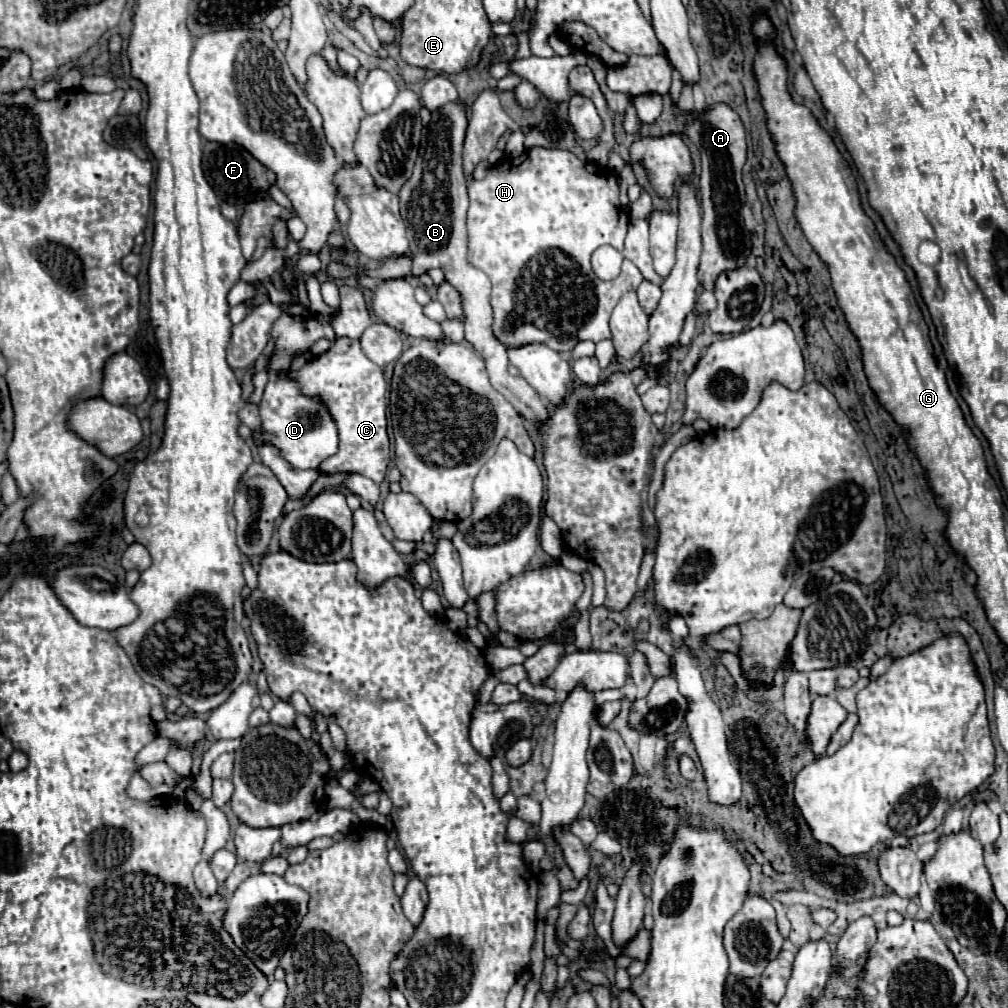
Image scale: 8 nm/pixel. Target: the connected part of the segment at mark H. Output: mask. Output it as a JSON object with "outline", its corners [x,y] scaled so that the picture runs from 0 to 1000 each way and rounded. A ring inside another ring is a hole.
{"outline":[[[529,146],[525,150],[521,150],[515,156],[501,156],[497,158],[493,164],[489,164],[483,174],[473,180],[469,178],[465,184],[465,209],[463,209],[463,229],[465,229],[465,257],[467,263],[475,265],[477,269],[483,271],[483,275],[487,277],[489,289],[487,289],[487,305],[489,305],[489,328],[491,334],[501,342],[501,344],[513,344],[519,340],[541,340],[543,344],[547,344],[549,348],[566,348],[570,344],[570,336],[578,338],[584,336],[588,340],[598,338],[598,336],[606,336],[606,328],[604,328],[604,316],[606,311],[610,307],[610,303],[614,301],[616,293],[630,289],[634,285],[634,281],[638,279],[636,269],[624,259],[618,257],[618,265],[616,271],[606,277],[606,279],[596,279],[590,275],[590,271],[586,269],[586,251],[596,245],[596,243],[606,243],[612,249],[618,249],[618,237],[622,231],[622,223],[624,223],[624,213],[622,207],[616,203],[614,199],[614,186],[612,186],[612,174],[602,168],[602,166],[594,166],[592,162],[586,160],[576,160],[570,152],[561,150],[561,148],[541,148],[541,146]]]}

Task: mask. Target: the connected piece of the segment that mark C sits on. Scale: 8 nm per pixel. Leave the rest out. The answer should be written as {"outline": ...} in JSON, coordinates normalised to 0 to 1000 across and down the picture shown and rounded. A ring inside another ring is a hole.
{"outline":[[[338,334],[330,340],[326,348],[316,354],[311,354],[293,368],[301,390],[318,392],[328,408],[332,420],[336,420],[336,449],[320,457],[320,469],[338,469],[350,467],[378,479],[386,461],[386,436],[384,436],[384,416],[382,416],[382,374],[376,362],[366,358],[356,338]]]}

